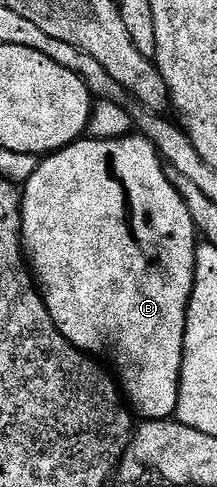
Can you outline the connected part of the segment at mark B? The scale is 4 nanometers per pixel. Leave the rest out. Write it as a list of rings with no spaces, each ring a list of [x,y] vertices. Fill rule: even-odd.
[[[131,133],[121,139],[81,137],[69,147],[64,147],[61,151],[53,151],[37,166],[28,182],[23,184],[20,230],[22,246],[26,252],[30,270],[38,284],[40,294],[44,296],[44,303],[48,307],[50,317],[62,333],[62,337],[66,337],[66,341],[70,341],[79,351],[89,356],[112,355],[113,361],[116,362],[115,374],[118,376],[118,386],[123,398],[127,406],[141,420],[173,418],[180,392],[180,370],[184,360],[184,334],[188,320],[188,306],[192,300],[192,286],[196,280],[198,232],[190,217],[190,209],[186,209],[186,201],[182,201],[178,189],[172,184],[166,164],[156,151],[156,146],[143,135]]]

